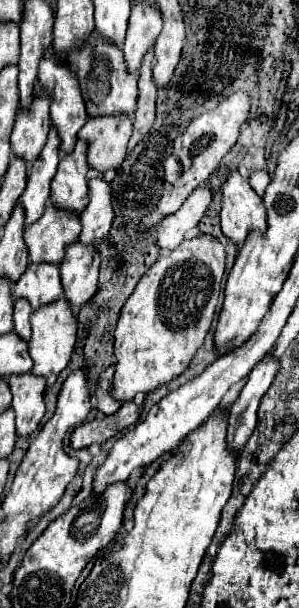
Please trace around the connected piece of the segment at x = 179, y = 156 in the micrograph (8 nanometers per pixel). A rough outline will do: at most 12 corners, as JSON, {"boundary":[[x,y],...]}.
{"boundary":[[245,92],[227,96],[175,138],[165,194],[141,220],[173,214],[235,146]]}

